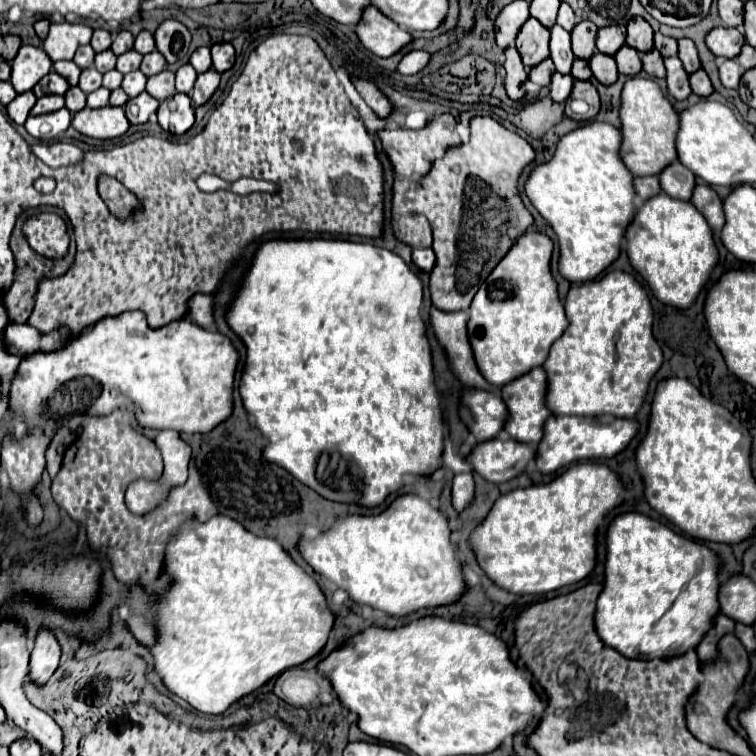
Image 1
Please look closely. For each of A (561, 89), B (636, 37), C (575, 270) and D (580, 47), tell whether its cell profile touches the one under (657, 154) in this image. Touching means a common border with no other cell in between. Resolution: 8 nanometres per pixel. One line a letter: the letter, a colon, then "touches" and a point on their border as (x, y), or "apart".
A: apart
B: apart
C: touches (621, 156)
D: apart

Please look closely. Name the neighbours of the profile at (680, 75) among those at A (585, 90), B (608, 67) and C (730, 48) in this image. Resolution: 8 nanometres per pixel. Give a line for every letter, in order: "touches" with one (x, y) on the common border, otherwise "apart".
A: apart
B: apart
C: apart

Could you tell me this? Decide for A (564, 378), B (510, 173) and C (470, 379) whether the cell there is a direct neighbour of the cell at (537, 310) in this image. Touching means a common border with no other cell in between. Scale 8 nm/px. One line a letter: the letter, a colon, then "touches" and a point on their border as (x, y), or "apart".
A: touches (561, 334)
B: touches (495, 267)
C: touches (474, 356)

